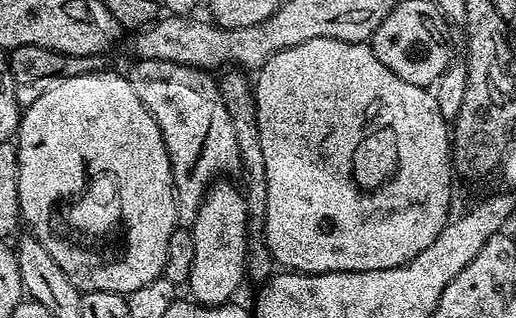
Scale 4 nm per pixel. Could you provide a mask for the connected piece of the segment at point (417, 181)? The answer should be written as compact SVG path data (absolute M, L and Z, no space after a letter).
M310 39L306 43L298 43L298 47L290 47L286 51L278 51L271 59L261 67L254 77L254 88L256 91L256 118L258 119L258 135L262 143L262 159L266 159L266 211L264 212L264 227L262 236L264 246L268 248L268 254L272 256L277 266L288 271L298 273L341 273L342 271L378 271L405 265L418 251L426 251L434 239L443 231L450 220L448 208L452 205L452 177L454 178L454 165L450 160L450 125L445 121L442 111L438 111L435 92L431 88L414 83L406 83L406 79L398 79L390 67L386 67L374 55L371 44L359 41L339 41L338 39Z

